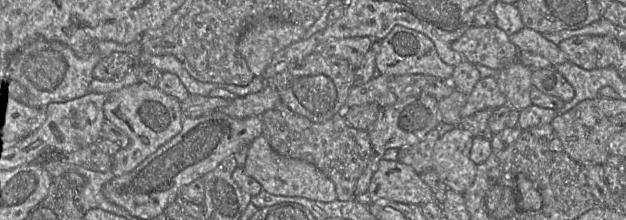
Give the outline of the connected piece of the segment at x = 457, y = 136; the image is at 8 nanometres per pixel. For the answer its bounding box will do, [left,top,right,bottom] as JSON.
[433,126,477,194]

